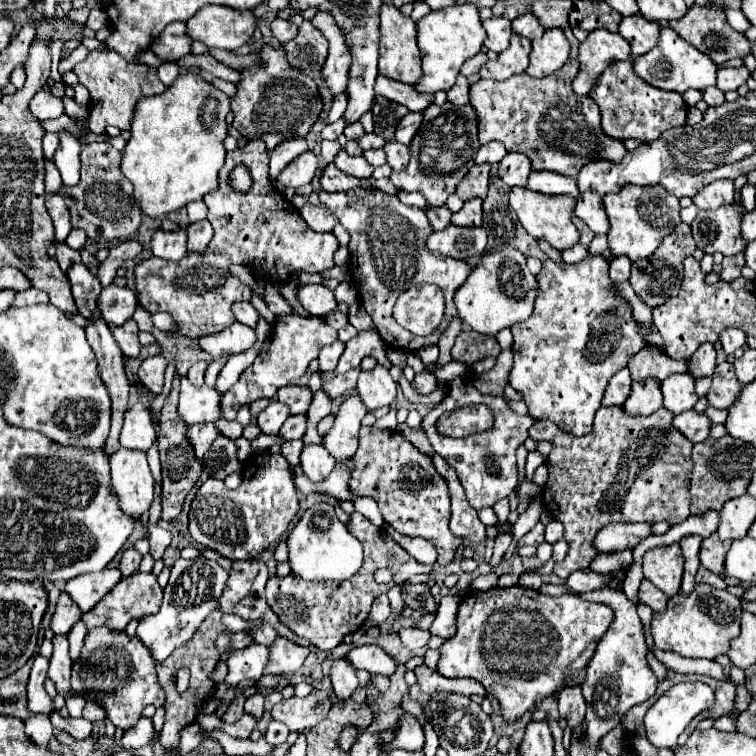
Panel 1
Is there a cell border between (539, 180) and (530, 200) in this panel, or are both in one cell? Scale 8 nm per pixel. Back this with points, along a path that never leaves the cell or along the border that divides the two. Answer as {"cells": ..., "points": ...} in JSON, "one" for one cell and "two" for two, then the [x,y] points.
{"cells":"two","points":[[527,187],[532,189],[532,191],[537,191],[541,194],[570,195],[570,197],[576,198]]}

